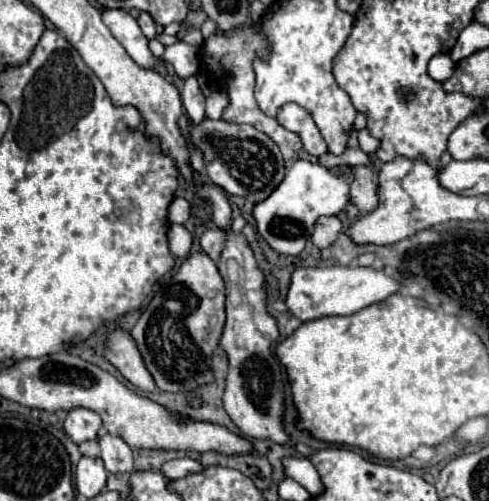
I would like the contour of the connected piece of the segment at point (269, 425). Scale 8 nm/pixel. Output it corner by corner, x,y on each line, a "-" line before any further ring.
200,186
198,194
210,200
214,222
228,230
228,242
222,250
218,270
226,284
226,326
220,346
228,354
230,370
226,376
224,410
230,414
234,424
250,438
268,438
278,444
288,442
288,434
282,430
284,412
284,388
282,388
282,364
270,354
270,346
278,340
276,320
266,312
264,276
256,266
254,254
242,234
230,232
230,202
224,190
218,186

